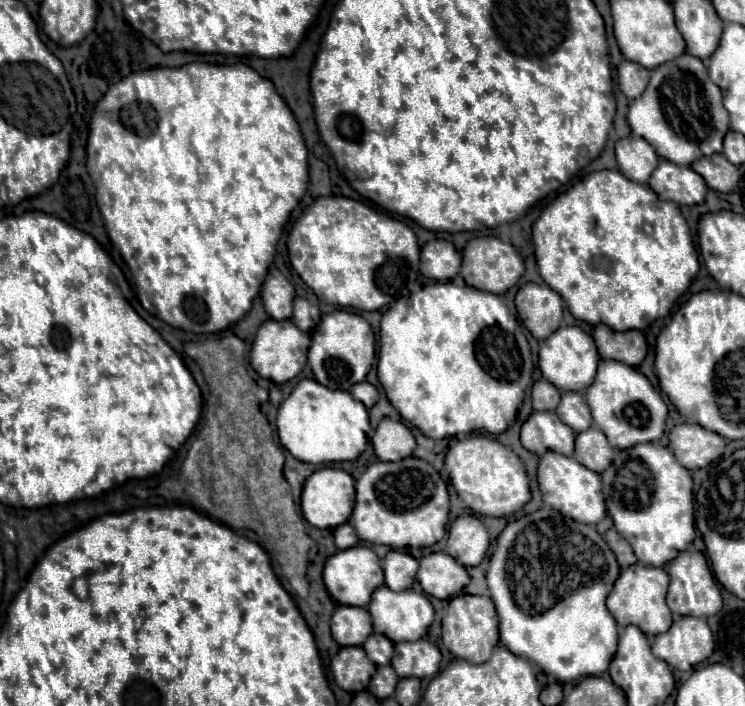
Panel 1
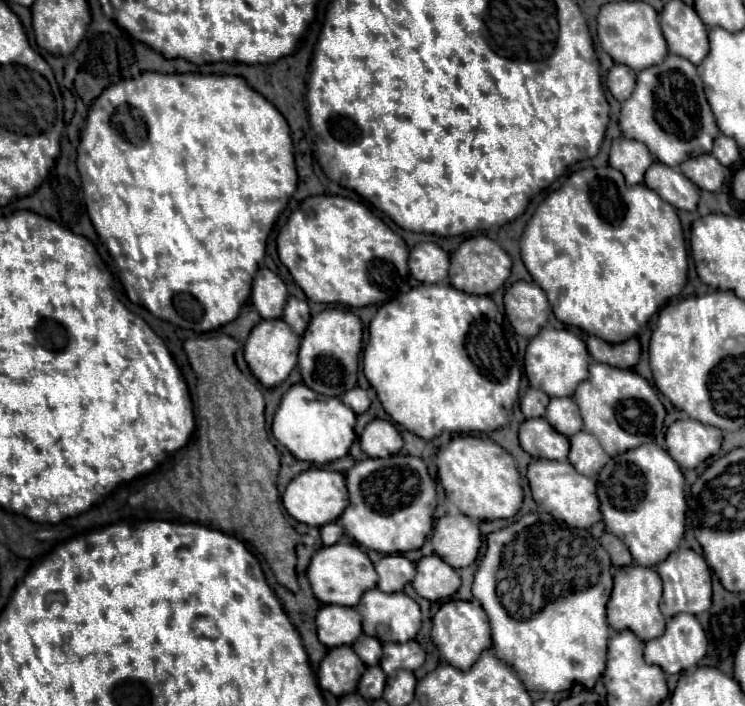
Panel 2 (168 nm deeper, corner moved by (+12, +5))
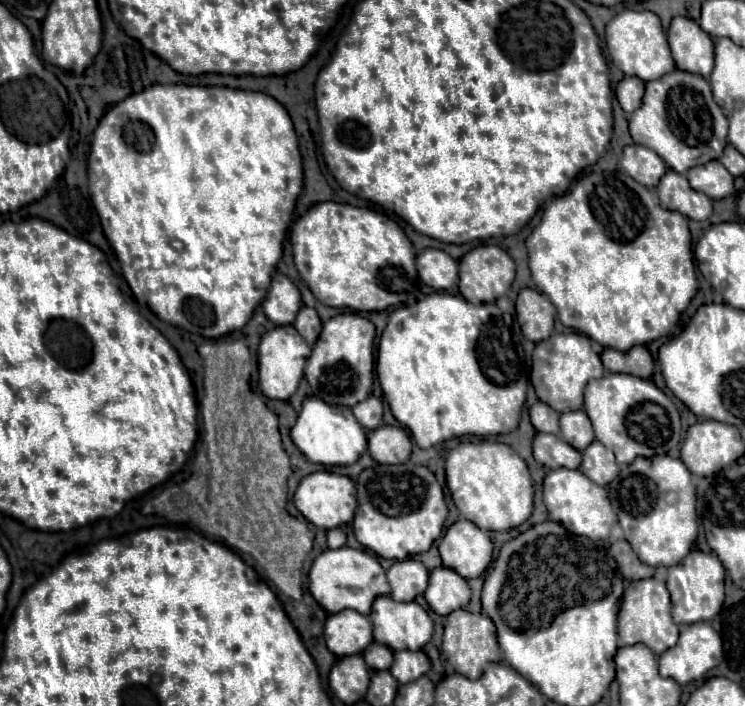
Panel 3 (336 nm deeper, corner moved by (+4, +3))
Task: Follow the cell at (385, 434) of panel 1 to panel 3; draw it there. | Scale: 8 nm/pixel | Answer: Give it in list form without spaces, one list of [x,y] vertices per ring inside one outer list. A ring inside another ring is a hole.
[[[380,425],[368,433],[368,451],[378,463],[404,463],[410,457],[412,443],[404,429]]]

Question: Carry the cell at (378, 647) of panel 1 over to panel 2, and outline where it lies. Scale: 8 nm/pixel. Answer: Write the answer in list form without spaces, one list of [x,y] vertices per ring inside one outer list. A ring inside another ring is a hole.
[[[360,635],[356,639],[356,645],[352,645],[352,649],[356,649],[356,655],[366,665],[378,665],[380,655],[382,655],[382,643],[376,641],[374,637],[368,637],[368,635]]]

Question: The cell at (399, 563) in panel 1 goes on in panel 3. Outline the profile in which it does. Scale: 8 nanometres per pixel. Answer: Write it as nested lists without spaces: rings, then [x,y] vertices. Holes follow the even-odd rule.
[[[416,559],[396,561],[388,569],[388,583],[392,587],[392,599],[414,601],[414,597],[424,593],[428,585],[428,569]]]

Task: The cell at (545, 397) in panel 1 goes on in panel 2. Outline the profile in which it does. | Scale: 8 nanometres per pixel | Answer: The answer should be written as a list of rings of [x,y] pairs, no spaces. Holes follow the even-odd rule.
[[[528,389],[526,395],[522,397],[520,401],[520,409],[524,413],[526,419],[534,419],[534,417],[544,417],[546,413],[546,407],[548,407],[548,401],[550,397],[544,393],[544,391],[538,391],[538,389]]]

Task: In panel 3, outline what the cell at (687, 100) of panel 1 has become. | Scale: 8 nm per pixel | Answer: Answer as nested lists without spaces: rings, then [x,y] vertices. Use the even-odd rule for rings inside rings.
[[[682,69],[648,81],[644,103],[630,115],[628,123],[634,143],[656,151],[678,173],[688,173],[690,167],[718,159],[726,147],[728,119],[712,99],[710,83],[702,75]]]

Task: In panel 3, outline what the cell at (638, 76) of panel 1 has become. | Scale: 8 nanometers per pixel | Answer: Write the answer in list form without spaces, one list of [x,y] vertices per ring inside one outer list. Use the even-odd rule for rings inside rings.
[[[624,77],[616,87],[616,99],[622,109],[630,115],[634,109],[640,107],[644,95],[644,81],[638,77]]]

